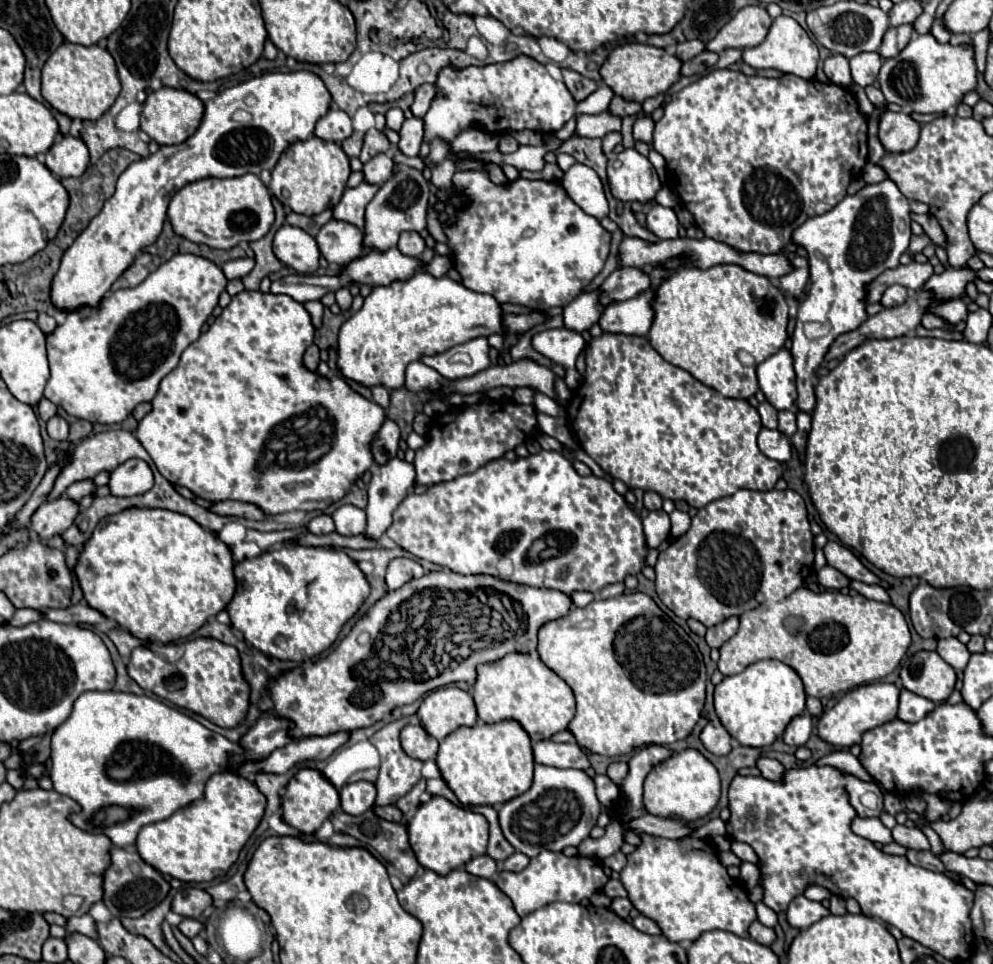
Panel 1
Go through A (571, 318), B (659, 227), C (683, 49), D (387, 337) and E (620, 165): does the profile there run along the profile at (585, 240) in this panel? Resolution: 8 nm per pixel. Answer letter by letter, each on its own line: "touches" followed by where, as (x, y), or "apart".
A: touches (572, 300)
B: apart
C: apart
D: touches (480, 292)
E: apart

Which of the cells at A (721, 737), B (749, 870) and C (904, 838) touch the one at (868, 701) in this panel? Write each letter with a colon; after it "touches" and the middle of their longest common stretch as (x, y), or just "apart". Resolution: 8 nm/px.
A: apart
B: apart
C: apart

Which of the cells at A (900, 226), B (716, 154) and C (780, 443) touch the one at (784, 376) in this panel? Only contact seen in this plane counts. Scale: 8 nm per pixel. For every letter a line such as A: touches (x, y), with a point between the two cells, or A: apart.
A: touches (795, 377)
B: apart
C: apart

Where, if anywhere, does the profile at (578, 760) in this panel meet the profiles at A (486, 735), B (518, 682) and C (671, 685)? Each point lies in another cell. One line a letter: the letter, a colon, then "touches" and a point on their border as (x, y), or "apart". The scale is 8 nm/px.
A: touches (532, 752)
B: touches (541, 739)
C: touches (582, 747)

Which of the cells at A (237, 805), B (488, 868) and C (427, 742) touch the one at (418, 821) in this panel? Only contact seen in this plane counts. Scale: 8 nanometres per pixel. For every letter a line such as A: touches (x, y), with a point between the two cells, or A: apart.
A: apart
B: touches (472, 858)
C: apart

